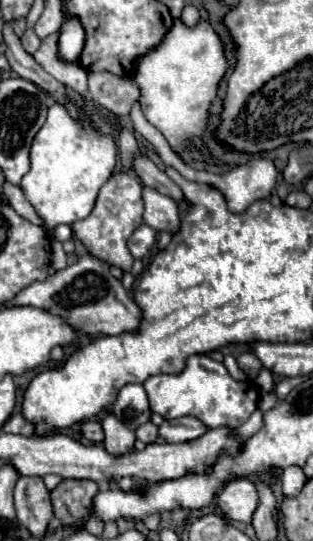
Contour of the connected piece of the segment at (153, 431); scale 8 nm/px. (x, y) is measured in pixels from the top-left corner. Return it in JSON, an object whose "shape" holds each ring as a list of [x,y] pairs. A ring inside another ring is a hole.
{"shape":[[[147,421],[147,423],[143,423],[137,431],[135,431],[135,435],[137,435],[137,439],[139,441],[143,441],[145,445],[149,445],[149,443],[155,443],[155,439],[159,437],[159,433],[157,433],[157,427],[151,423],[151,421]]]}

